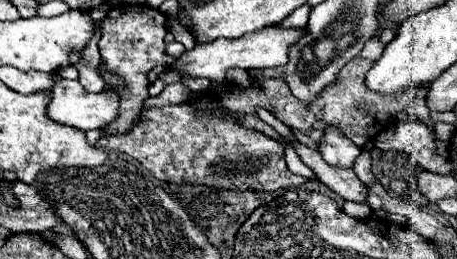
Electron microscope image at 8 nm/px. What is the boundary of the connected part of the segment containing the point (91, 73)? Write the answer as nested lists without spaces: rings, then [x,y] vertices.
[[[97,29],[95,37],[91,37],[91,41],[87,43],[87,47],[81,51],[81,61],[75,65],[79,71],[79,83],[87,89],[87,91],[103,91],[105,83],[97,73],[97,67],[101,63],[99,51],[97,51],[97,39],[101,37],[101,31]]]

